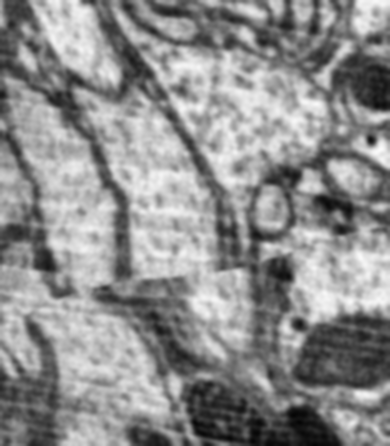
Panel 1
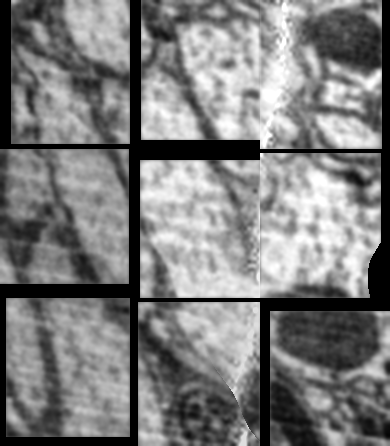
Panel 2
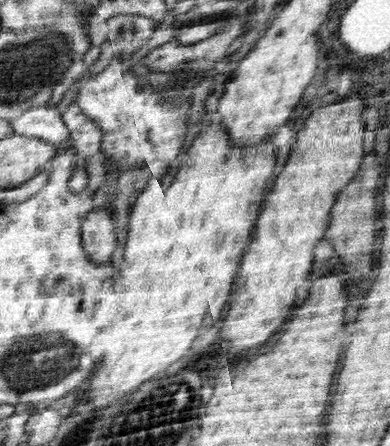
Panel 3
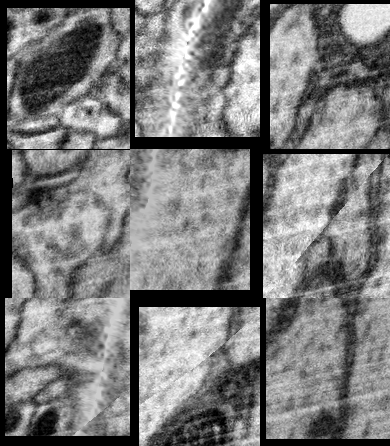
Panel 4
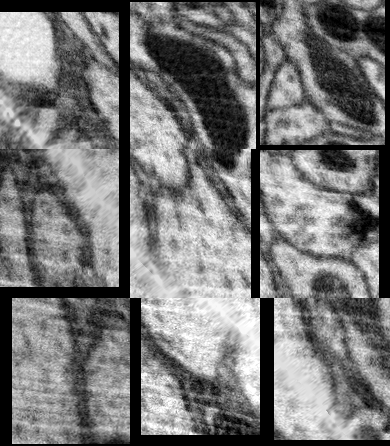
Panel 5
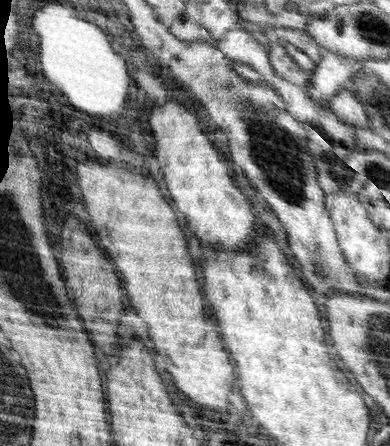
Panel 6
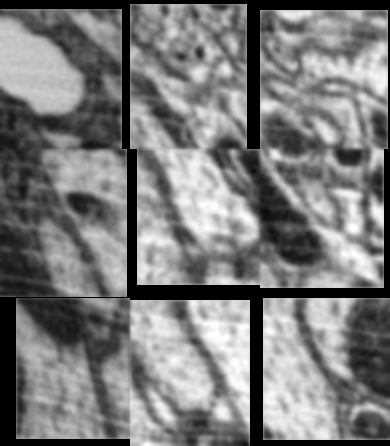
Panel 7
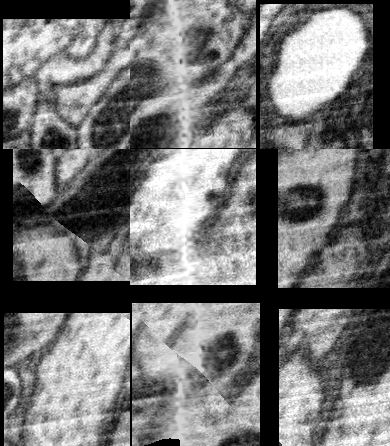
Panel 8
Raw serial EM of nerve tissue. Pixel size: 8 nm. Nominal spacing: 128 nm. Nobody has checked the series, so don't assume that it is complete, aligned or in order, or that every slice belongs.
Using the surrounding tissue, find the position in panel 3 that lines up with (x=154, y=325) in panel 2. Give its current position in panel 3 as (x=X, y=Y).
(x=241, y=334)

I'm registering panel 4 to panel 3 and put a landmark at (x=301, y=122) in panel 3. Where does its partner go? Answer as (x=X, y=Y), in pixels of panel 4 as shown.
(x=319, y=94)

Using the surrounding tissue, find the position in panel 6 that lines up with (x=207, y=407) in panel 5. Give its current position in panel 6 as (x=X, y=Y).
(x=205, y=422)

